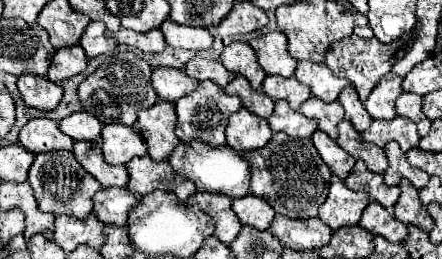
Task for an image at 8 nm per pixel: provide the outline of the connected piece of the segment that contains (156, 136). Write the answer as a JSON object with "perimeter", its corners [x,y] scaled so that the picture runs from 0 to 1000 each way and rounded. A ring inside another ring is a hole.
{"perimeter":[[[360,390],[342,421],[314,436],[310,498],[333,552],[333,598],[346,622],[378,622],[391,575],[410,552],[396,521],[400,436],[391,398]]]}

